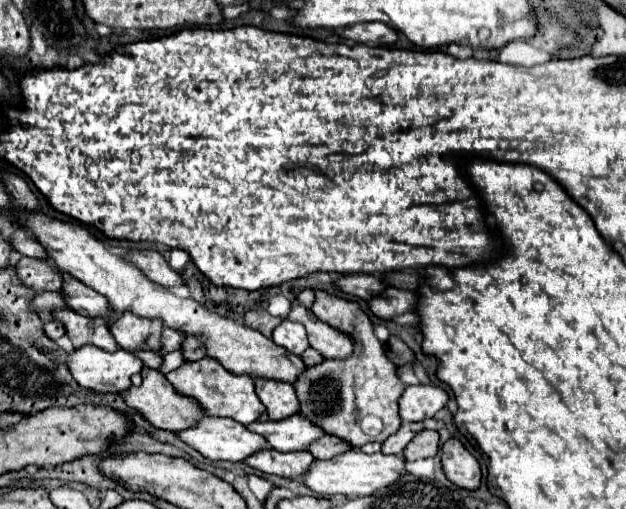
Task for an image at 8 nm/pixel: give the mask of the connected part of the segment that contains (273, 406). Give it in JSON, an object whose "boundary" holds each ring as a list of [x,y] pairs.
{"boundary":[[[256,378],[256,392],[266,406],[270,420],[284,420],[298,412],[298,396],[292,384]]]}

